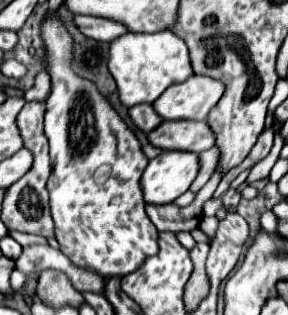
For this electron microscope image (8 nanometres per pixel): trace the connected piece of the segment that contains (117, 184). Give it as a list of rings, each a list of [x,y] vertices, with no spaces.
[[[49,17],[43,27],[41,27],[41,37],[45,41],[45,61],[47,61],[47,71],[51,73],[51,79],[53,79],[53,91],[49,95],[49,99],[45,101],[47,105],[47,113],[45,113],[45,135],[49,139],[49,145],[51,145],[51,165],[53,165],[53,171],[51,171],[51,177],[47,181],[47,189],[49,189],[49,207],[51,207],[51,217],[53,217],[53,223],[55,223],[55,239],[59,241],[59,249],[71,259],[73,265],[81,267],[81,269],[89,269],[89,271],[95,271],[99,273],[101,277],[109,279],[109,277],[125,277],[133,271],[137,271],[145,259],[157,255],[159,251],[159,231],[153,227],[153,223],[149,221],[147,213],[145,213],[145,201],[143,201],[143,193],[141,193],[141,187],[139,187],[139,181],[141,181],[141,175],[149,163],[149,159],[143,155],[141,151],[141,145],[137,141],[137,137],[133,135],[133,131],[125,125],[125,121],[115,113],[115,109],[107,103],[107,99],[97,91],[97,87],[93,83],[89,83],[87,79],[83,77],[77,77],[71,69],[71,59],[73,59],[73,41],[71,41],[71,35],[65,31],[65,27],[61,25],[61,21],[57,21],[55,17]]]

